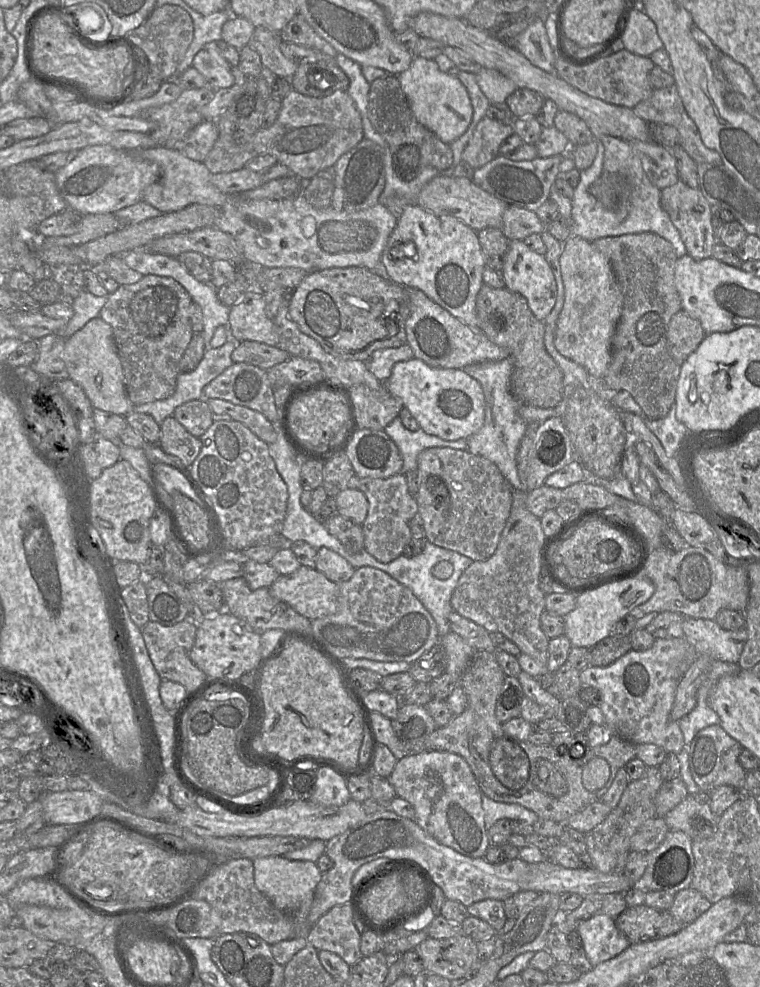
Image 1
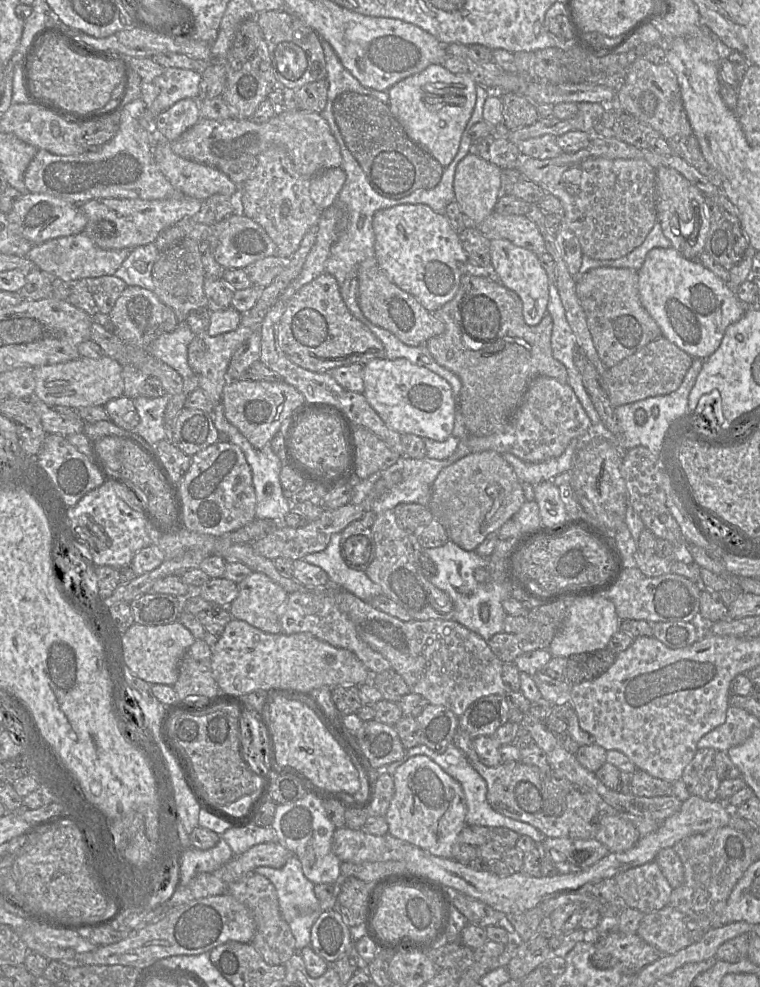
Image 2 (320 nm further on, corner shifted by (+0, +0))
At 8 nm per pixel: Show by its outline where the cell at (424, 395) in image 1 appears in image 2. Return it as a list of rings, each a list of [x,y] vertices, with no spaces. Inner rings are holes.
[[[376,358],[364,364],[363,382],[367,402],[390,429],[438,442],[452,435],[456,402],[450,384],[439,375],[405,358]]]

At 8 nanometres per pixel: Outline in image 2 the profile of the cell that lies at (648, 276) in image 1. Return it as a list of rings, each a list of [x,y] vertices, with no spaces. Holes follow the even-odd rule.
[[[599,267],[587,271],[576,283],[576,294],[585,312],[594,346],[607,369],[663,336],[641,303],[638,281],[636,270]]]

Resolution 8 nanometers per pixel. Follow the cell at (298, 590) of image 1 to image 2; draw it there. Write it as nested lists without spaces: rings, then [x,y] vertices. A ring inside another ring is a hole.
[[[252,572],[237,587],[238,595],[228,606],[232,618],[265,633],[282,633],[280,616],[289,594],[260,572]]]

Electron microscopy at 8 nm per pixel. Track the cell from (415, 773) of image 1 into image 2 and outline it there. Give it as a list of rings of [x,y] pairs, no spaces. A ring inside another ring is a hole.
[[[424,755],[399,766],[393,780],[394,796],[385,815],[388,833],[434,856],[452,858],[452,848],[466,825],[467,802],[461,784]]]

